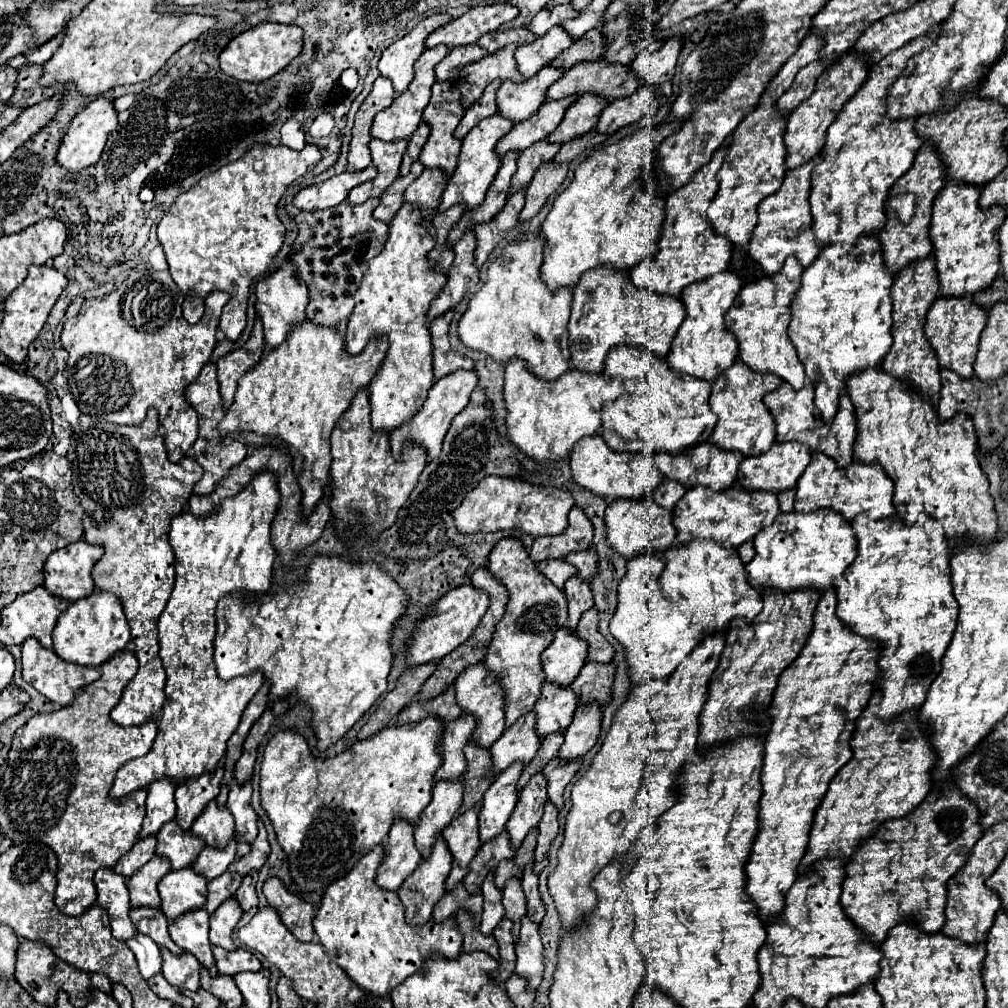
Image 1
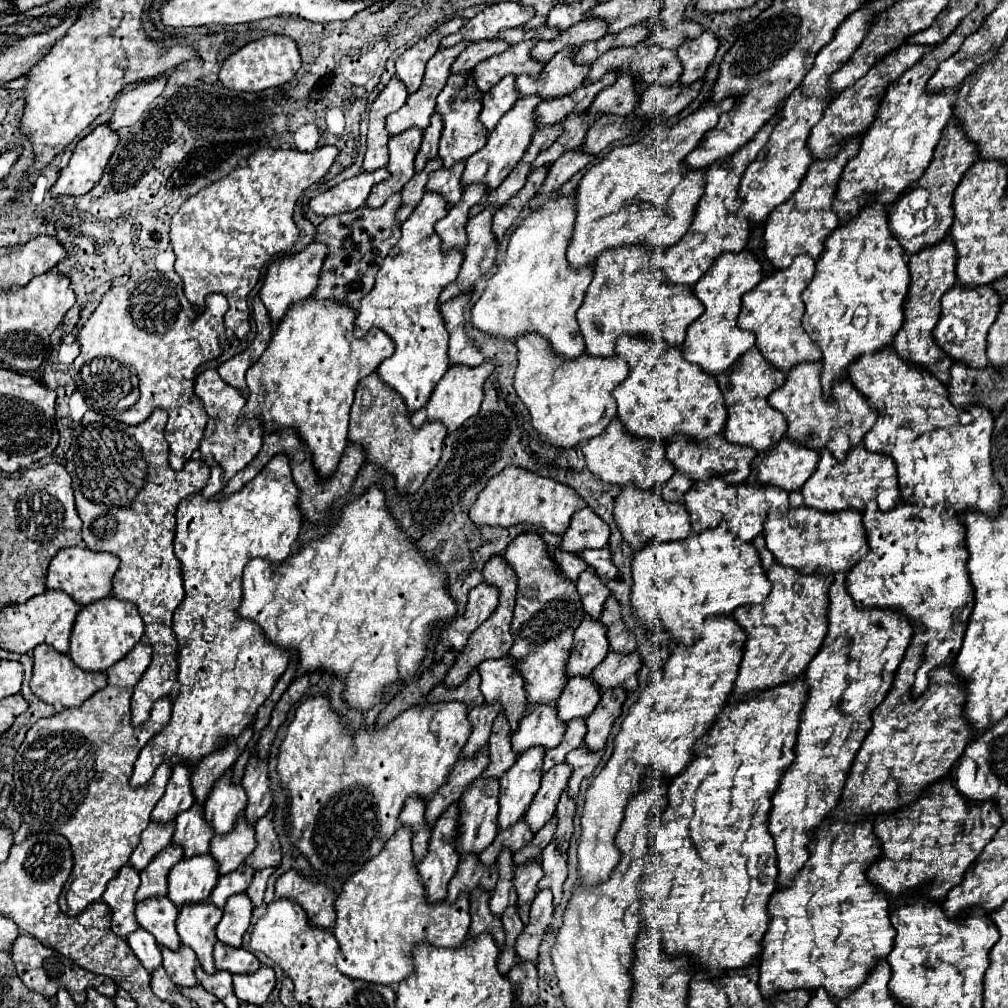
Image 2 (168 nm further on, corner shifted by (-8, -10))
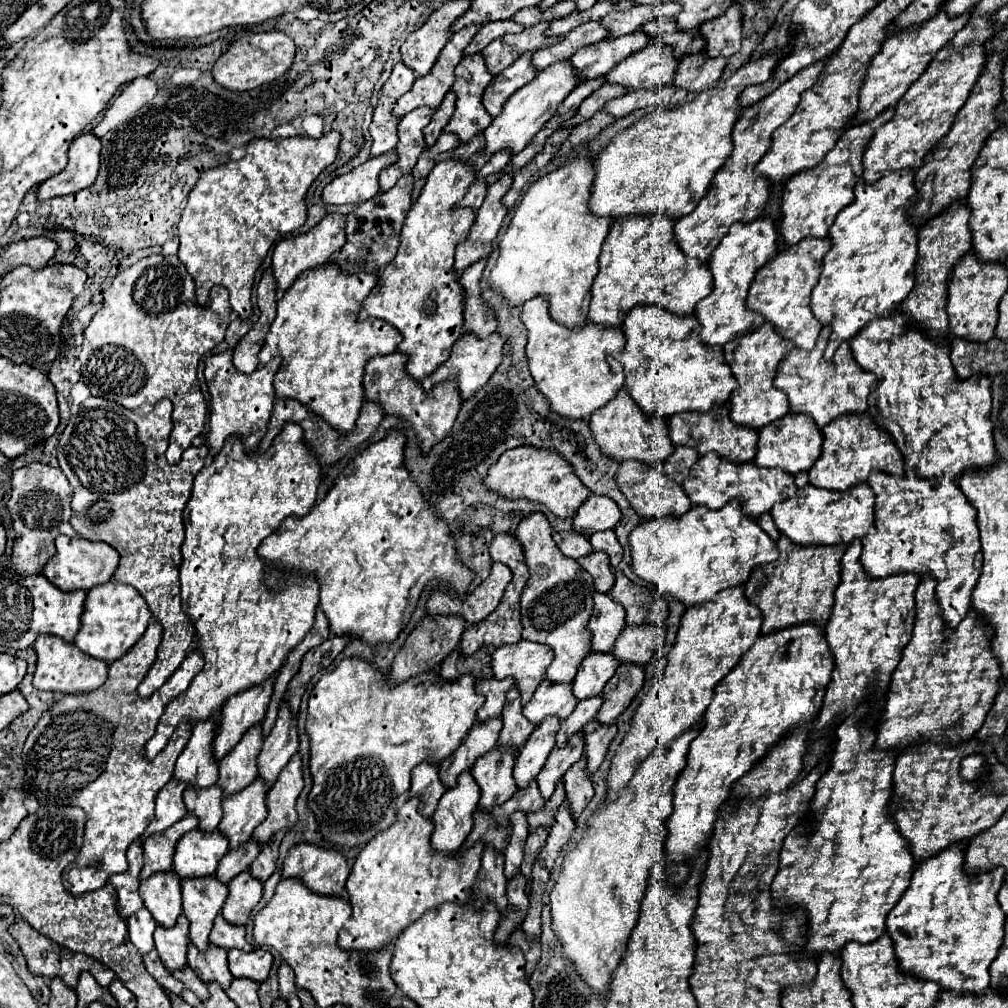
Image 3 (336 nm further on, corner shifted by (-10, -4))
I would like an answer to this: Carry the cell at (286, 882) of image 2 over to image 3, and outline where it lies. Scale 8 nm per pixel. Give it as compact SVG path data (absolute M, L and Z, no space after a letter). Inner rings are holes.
M314 843L294 845L284 861L282 877L300 877L308 889L322 895L344 895L350 867L336 849Z

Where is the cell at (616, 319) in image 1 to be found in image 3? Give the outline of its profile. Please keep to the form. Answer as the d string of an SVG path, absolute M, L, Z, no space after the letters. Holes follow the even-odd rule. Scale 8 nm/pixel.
M666 213L656 215L632 215L632 217L618 217L612 223L612 229L604 241L602 255L600 255L600 273L592 285L592 301L588 319L598 325L614 325L620 327L624 315L636 307L646 303L658 303L676 315L690 315L698 301L712 293L712 275L708 263L700 259L688 259L676 239L674 239L674 225L676 219L668 217Z

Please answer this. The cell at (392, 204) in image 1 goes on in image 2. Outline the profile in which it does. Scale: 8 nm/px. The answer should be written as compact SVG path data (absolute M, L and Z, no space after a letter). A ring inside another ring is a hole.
M436 157L436 159L432 159L430 163L426 163L424 171L416 173L416 175L412 177L412 181L404 185L404 189L402 189L402 205L400 205L400 209L396 211L396 223L398 223L398 225L416 209L416 205L420 203L420 199L422 199L422 195L424 195L424 189L426 189L426 183L428 183L430 175L432 175L434 171L438 171L438 169L442 169L442 161Z

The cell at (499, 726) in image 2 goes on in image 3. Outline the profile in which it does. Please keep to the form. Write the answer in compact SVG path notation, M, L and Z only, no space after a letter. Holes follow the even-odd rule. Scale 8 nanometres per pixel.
M512 687L506 695L506 705L502 709L502 721L504 721L504 727L502 727L500 739L498 739L500 745L522 747L536 727L536 725L528 723L528 719L522 715L522 699L520 699L520 691L516 687Z

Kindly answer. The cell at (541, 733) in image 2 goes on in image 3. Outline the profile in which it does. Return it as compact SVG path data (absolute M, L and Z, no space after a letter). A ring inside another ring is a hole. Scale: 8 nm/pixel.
M544 679L530 703L524 705L524 715L538 725L548 715L558 715L560 719L566 719L576 705L578 699L572 693L572 683L550 683L548 679Z

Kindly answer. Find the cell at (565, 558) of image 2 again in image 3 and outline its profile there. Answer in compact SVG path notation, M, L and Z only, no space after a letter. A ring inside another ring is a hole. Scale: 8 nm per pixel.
M574 529L554 533L554 541L560 547L560 551L566 557L572 557L572 559L580 559L580 557L584 557L592 551L592 545L590 545L588 537L582 535L582 533L576 533Z

